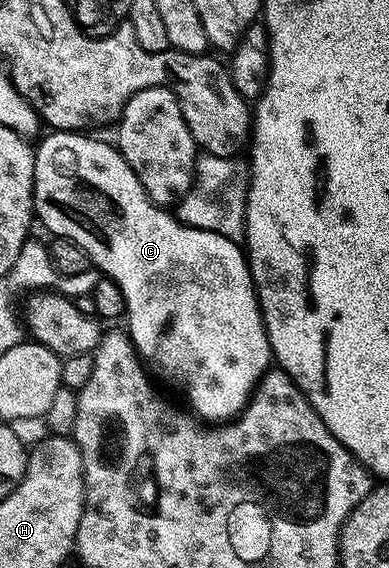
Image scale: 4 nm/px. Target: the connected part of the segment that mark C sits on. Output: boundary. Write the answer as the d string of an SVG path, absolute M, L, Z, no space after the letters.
M51 131L50 136L43 135L34 148L34 214L37 223L43 224L50 231L51 237L70 239L76 247L82 247L84 254L90 259L91 265L105 279L116 282L124 294L126 303L125 327L128 329L130 341L138 351L138 355L152 369L153 375L175 384L186 395L189 411L202 422L229 422L245 408L250 401L250 393L258 386L262 375L268 371L272 364L272 353L266 327L262 321L262 310L258 307L258 296L254 293L254 280L250 277L250 265L246 259L243 245L237 240L229 240L218 233L208 230L190 228L182 224L173 211L153 204L140 186L140 178L128 166L128 162L120 155L113 143L105 144L102 140L93 140L90 134L82 132L56 132Z

